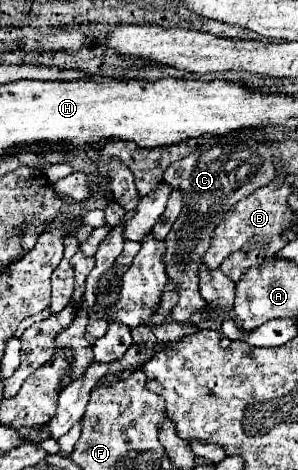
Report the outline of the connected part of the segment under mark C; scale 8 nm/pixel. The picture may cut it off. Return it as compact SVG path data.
M256 131L250 133L232 133L226 137L214 137L202 143L194 153L170 165L164 173L164 181L172 187L182 189L184 209L172 231L166 235L166 273L180 289L180 301L172 309L172 321L188 323L190 315L204 309L206 301L202 301L198 293L198 265L206 249L210 247L210 239L218 221L232 209L236 201L248 197L262 185L268 185L276 177L274 155L264 137Z

